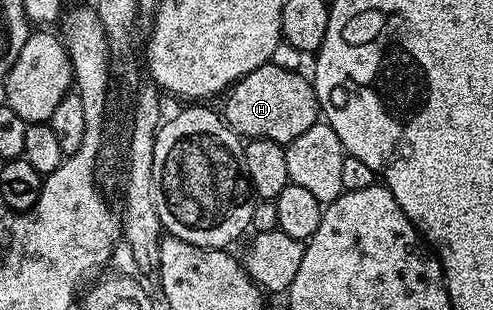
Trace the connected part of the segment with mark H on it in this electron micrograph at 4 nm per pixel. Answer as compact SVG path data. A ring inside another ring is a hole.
M275 63L262 64L236 82L226 93L227 101L221 107L221 115L227 127L241 138L265 138L286 146L301 138L309 126L316 124L321 113L314 83L308 77L306 80L301 73Z

